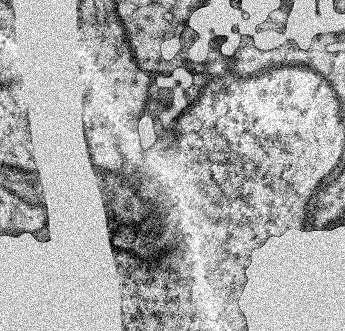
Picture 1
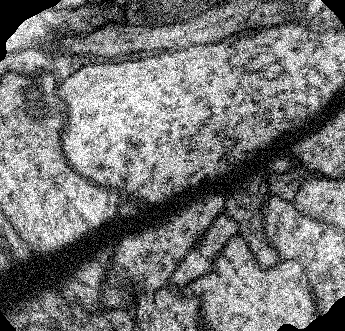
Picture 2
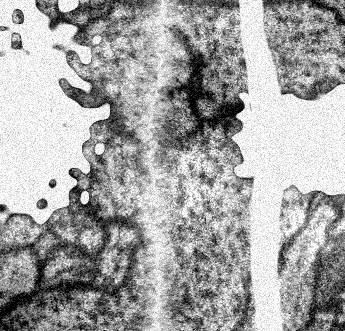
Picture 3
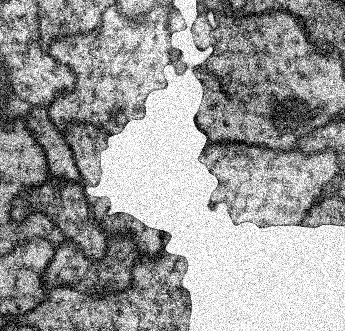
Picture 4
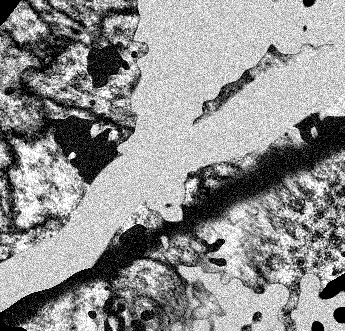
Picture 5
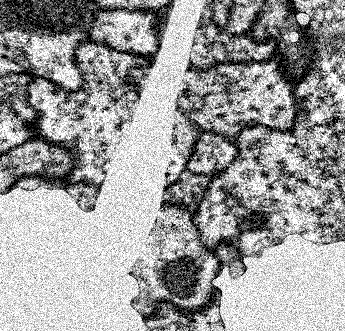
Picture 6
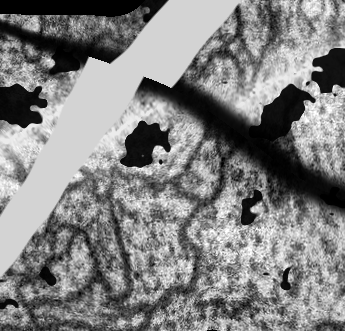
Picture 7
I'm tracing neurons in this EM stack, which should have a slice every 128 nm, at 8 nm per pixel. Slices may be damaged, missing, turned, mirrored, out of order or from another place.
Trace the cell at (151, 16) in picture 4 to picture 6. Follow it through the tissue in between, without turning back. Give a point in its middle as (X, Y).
(111, 132)

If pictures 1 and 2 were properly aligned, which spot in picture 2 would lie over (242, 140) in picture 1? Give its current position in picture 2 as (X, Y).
(134, 146)

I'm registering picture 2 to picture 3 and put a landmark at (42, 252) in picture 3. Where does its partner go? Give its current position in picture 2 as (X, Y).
(293, 181)

